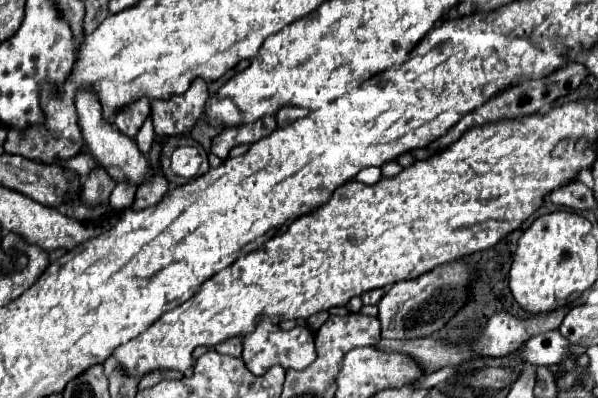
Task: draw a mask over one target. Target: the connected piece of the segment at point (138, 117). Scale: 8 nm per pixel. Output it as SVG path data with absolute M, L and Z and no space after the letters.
M138 98L136 102L132 102L132 106L124 106L124 110L118 110L114 116L114 126L134 138L136 132L140 130L142 122L148 118L150 114L150 100L148 98Z

